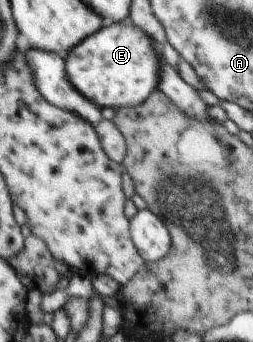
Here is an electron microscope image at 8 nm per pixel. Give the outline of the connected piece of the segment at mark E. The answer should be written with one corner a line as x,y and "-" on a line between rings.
128,20
106,23
75,46
64,60
70,82
101,107
117,110
138,106
158,90
161,58
147,32

